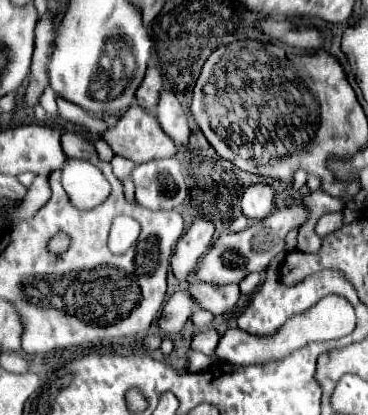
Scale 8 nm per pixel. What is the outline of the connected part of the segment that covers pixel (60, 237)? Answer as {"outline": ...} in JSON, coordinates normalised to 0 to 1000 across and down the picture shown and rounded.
{"outline":[[[177,561],[155,564],[133,586],[130,602],[144,612],[171,612],[190,593],[190,576]]]}

